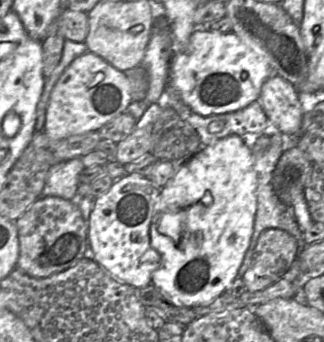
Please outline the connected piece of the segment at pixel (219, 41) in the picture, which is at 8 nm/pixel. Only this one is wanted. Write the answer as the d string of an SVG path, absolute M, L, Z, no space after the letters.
M196 29L192 32L187 46L172 57L169 87L192 111L202 116L210 116L235 112L259 101L263 83L273 74L267 53L247 36L239 36L233 31L222 33Z

